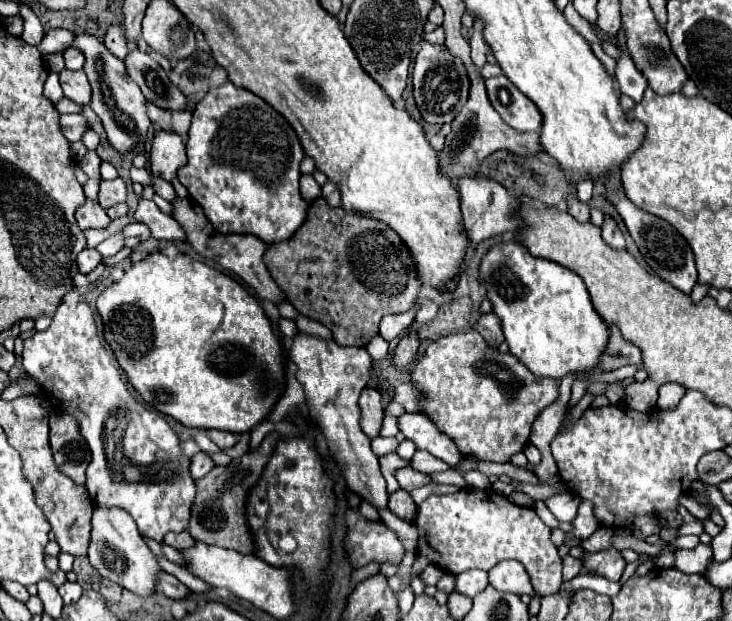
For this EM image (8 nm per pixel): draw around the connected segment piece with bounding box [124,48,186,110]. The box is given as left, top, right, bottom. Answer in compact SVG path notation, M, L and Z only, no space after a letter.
M134 48L126 56L126 70L132 82L138 82L142 94L148 102L166 110L184 110L186 96L168 80L162 66L144 50Z

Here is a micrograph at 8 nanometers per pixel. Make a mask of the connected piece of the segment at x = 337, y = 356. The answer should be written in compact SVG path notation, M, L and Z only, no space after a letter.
M300 332L294 338L290 360L298 366L296 376L304 386L310 416L316 422L322 436L328 440L330 452L334 452L348 486L364 500L368 500L376 510L388 508L386 480L380 472L378 456L372 452L370 438L360 430L358 424L360 420L358 398L368 382L370 368L372 368L372 358L368 356L366 348L354 348L354 346L344 348L338 346L334 340L326 342Z

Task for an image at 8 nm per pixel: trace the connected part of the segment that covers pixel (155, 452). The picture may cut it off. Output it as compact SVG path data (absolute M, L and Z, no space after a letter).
M78 302L76 306L60 304L50 328L24 340L22 366L26 374L40 382L52 404L58 404L62 412L78 420L82 436L86 438L92 452L92 462L86 470L86 488L90 498L94 502L98 500L100 506L124 508L138 524L140 534L154 538L156 542L162 542L166 532L182 532L188 526L190 506L196 494L196 484L188 472L190 460L180 452L178 436L160 416L160 412L136 402L128 392L126 376L118 366L112 350L108 350L98 338L90 306L86 302Z

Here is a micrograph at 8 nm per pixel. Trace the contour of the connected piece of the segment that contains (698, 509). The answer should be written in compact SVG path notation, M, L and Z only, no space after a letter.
M684 494L680 497L680 505L684 506L693 516L699 519L709 517L710 510L708 507L700 505L691 495Z

